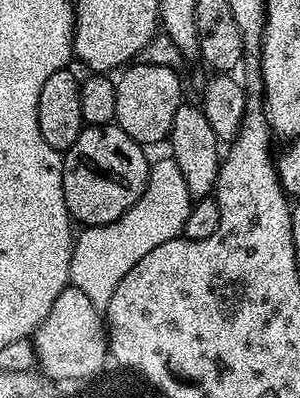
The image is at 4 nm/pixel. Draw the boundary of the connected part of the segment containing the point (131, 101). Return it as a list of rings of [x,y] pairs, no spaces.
[[[137,62],[124,67],[115,78],[116,125],[146,148],[152,148],[156,142],[164,143],[171,132],[171,120],[175,120],[175,108],[183,104],[180,77],[178,71],[155,64]]]

